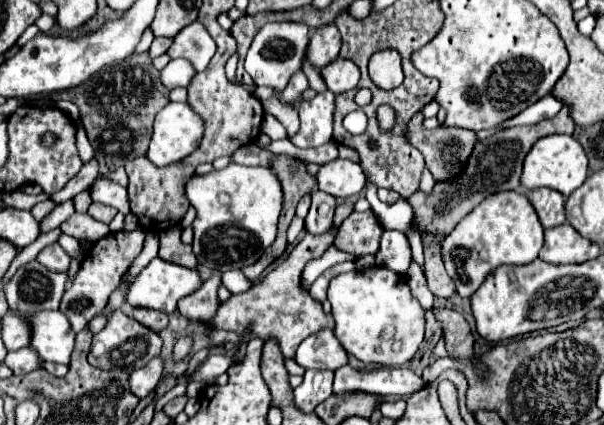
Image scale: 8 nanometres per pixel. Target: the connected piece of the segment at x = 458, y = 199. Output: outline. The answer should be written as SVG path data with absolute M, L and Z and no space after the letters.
M563 106L557 116L551 120L543 120L531 126L515 126L503 132L497 132L481 142L477 142L473 154L469 156L469 164L465 168L465 176L453 182L437 182L433 196L425 196L421 190L415 192L409 202L415 210L415 222L421 232L431 230L439 234L449 234L459 220L463 220L483 198L501 190L519 190L521 188L521 168L531 146L549 134L573 134L575 122L571 120L571 106Z

